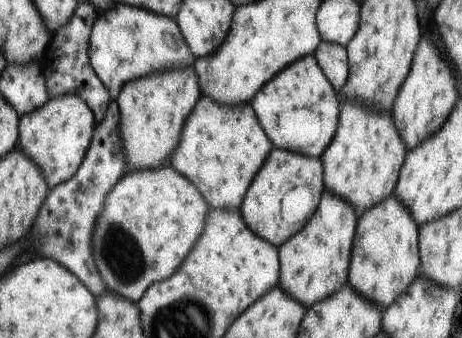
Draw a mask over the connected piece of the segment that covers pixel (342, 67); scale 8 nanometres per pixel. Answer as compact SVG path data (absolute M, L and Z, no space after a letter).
M321 40L314 54L325 77L330 81L336 93L339 94L339 91L343 89L343 85L345 85L345 81L347 81L350 71L346 47Z

